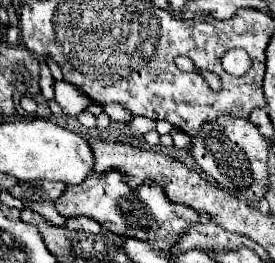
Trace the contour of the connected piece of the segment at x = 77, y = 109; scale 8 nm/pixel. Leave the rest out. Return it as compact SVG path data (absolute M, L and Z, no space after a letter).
M66 81L56 83L54 89L56 89L56 103L62 107L64 115L68 115L68 117L76 117L78 113L82 113L92 103L88 99L88 95L80 93L76 87L72 87Z

